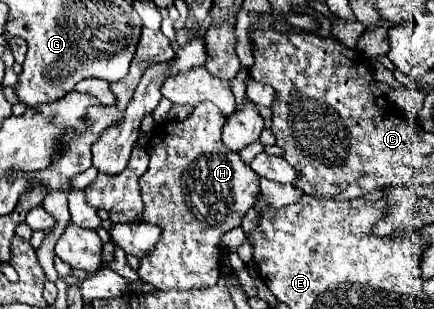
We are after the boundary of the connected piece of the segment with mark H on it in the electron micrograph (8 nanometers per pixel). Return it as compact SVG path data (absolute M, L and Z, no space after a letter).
M201 103L183 121L167 121L153 129L147 143L147 153L151 157L149 169L141 175L141 197L145 211L141 221L159 225L163 235L157 249L145 257L139 267L139 277L151 283L155 289L203 289L211 287L219 279L219 253L223 251L219 239L233 227L239 227L247 209L255 205L259 195L259 177L253 169L231 149L225 149L221 141L221 129L225 117L213 103Z

